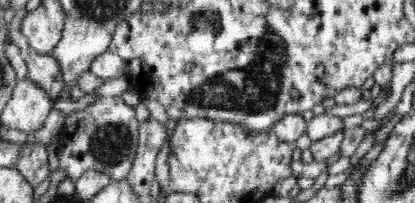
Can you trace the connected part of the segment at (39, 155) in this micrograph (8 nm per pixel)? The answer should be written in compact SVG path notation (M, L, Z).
M21 142L22 148L16 169L32 187L41 184L49 176L50 166L46 146Z

